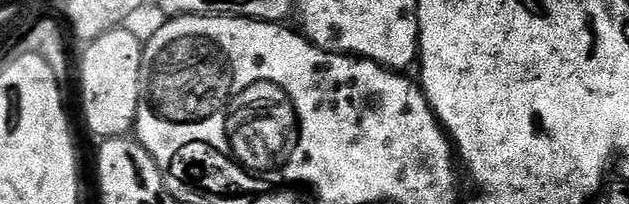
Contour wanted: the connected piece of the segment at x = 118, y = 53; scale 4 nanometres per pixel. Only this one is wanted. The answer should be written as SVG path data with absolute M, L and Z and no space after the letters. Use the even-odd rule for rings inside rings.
M127 29L107 31L91 43L86 44L83 64L79 67L79 83L83 86L83 119L93 134L100 140L118 139L132 134L135 118L139 112L139 96L143 93L143 48L144 40L138 39Z

